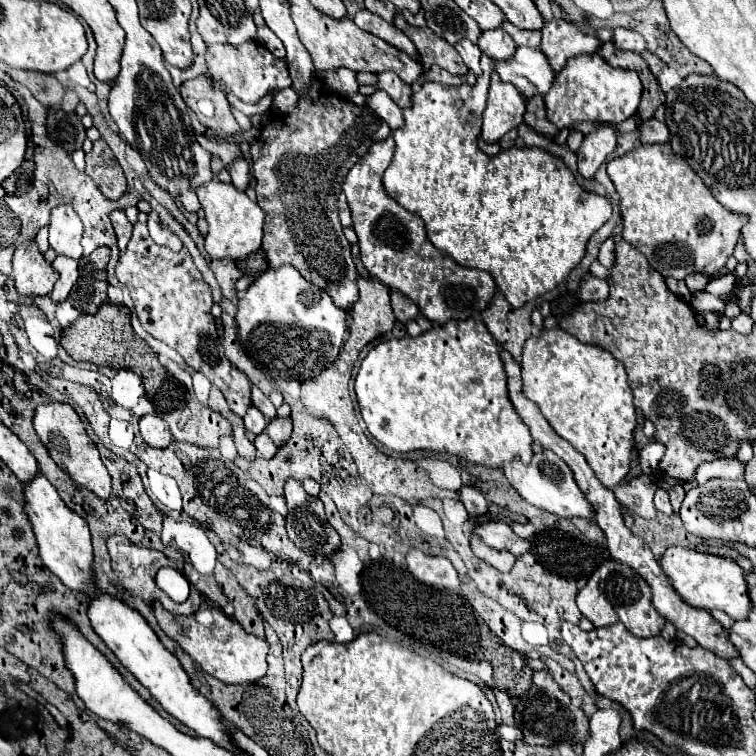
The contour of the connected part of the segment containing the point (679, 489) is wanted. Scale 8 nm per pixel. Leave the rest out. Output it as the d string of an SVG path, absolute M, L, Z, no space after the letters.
M677 484L677 486L669 488L669 498L671 498L671 506L673 506L673 510L677 512L679 506L681 506L681 502L683 502L683 498L685 498L685 490L683 490L683 486Z

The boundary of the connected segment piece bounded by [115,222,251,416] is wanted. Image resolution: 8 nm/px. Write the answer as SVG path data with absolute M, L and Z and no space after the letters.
M137 222L133 226L132 237L127 248L121 252L115 268L117 280L129 288L129 294L135 304L135 312L143 328L157 340L169 344L177 350L189 368L203 372L213 386L217 386L229 408L237 416L245 416L251 406L251 382L249 378L229 364L221 346L213 346L215 320L211 316L213 298L209 286L197 272L189 252L173 252L167 246L155 244L149 235L146 224Z

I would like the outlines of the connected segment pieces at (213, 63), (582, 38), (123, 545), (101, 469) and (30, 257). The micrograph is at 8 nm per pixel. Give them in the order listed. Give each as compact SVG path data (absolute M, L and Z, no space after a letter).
M245 42L239 46L207 46L207 76L219 90L229 90L241 102L257 104L269 90L291 86L291 76L283 58L275 58L261 42Z
M551 20L541 28L543 40L539 50L549 60L553 72L559 72L567 58L579 56L583 52L593 54L599 48L599 40L595 36L583 34L575 24L567 24L565 20Z
M111 536L107 540L107 548L109 548L109 554L111 554L111 562L113 562L113 572L117 574L117 578L121 580L121 584L135 596L139 596L141 600L145 600L147 604L151 602L161 602L165 606L165 610L169 610L171 614L183 614L183 616L191 616L197 612L199 604L201 604L201 594L197 592L197 588L191 588L191 594L189 598L183 602L183 604L175 604L165 592L161 592L153 580L153 576L157 574L159 568L163 566L173 566L173 562L159 550L151 550L151 548L143 548L143 546L137 546L133 544L131 540L127 540L125 536Z
M55 402L55 404L39 406L35 410L33 426L37 430L37 436L41 438L41 442L49 450L51 458L71 476L73 482L77 482L79 486L85 486L87 490L95 492L99 498L109 498L109 494L111 494L111 476L107 474L107 468L103 466L103 462L99 458L99 450L97 450L95 442L87 436L85 428L83 428L83 422L79 420L77 412L69 404Z
M35 242L19 244L13 256L13 278L19 296L47 296L53 292L59 280L57 272L49 262L45 262Z

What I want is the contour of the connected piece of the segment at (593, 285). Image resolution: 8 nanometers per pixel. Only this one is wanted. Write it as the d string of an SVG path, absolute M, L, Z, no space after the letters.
M585 280L579 298L583 302L601 302L609 296L609 284L605 280Z

